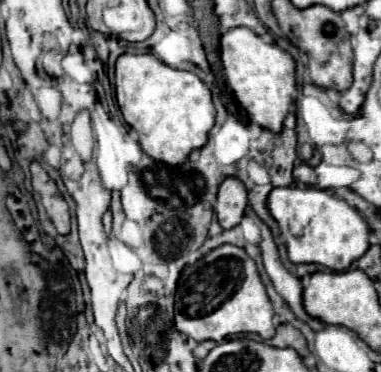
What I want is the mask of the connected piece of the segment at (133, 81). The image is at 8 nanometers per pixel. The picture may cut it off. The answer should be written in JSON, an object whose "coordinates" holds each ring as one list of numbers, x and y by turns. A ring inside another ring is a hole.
{"coordinates":[[121,54,115,66,115,94,125,122,139,134,143,152,157,162,179,166,189,158,191,150,207,144,207,134,215,124,215,106,209,88,199,80,197,74,175,70,159,62,153,54]]}

